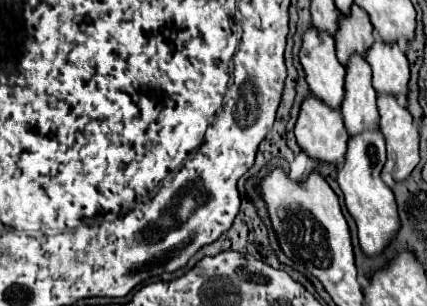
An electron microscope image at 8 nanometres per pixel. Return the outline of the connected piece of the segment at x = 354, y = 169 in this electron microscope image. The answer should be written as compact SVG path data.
M365 131L349 139L343 169L337 175L337 183L343 191L347 211L357 223L357 237L361 251L367 257L377 257L379 253L383 253L399 231L399 215L393 191L381 181L383 165L385 165L385 139L381 131Z

